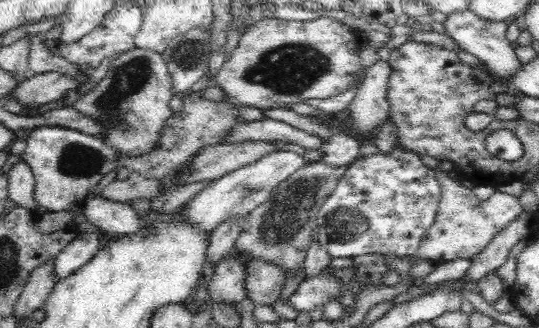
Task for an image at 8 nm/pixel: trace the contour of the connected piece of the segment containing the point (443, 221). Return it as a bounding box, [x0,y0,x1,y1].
[414,156,523,262]

